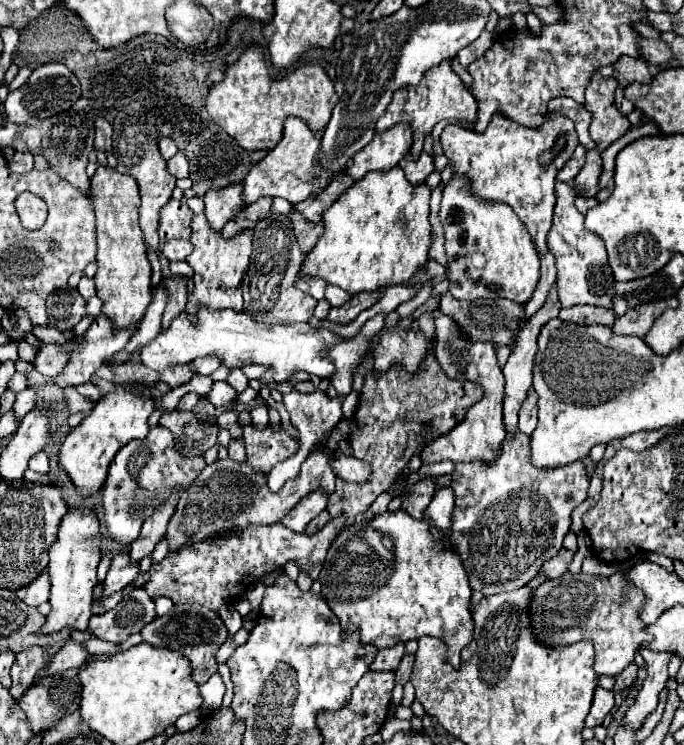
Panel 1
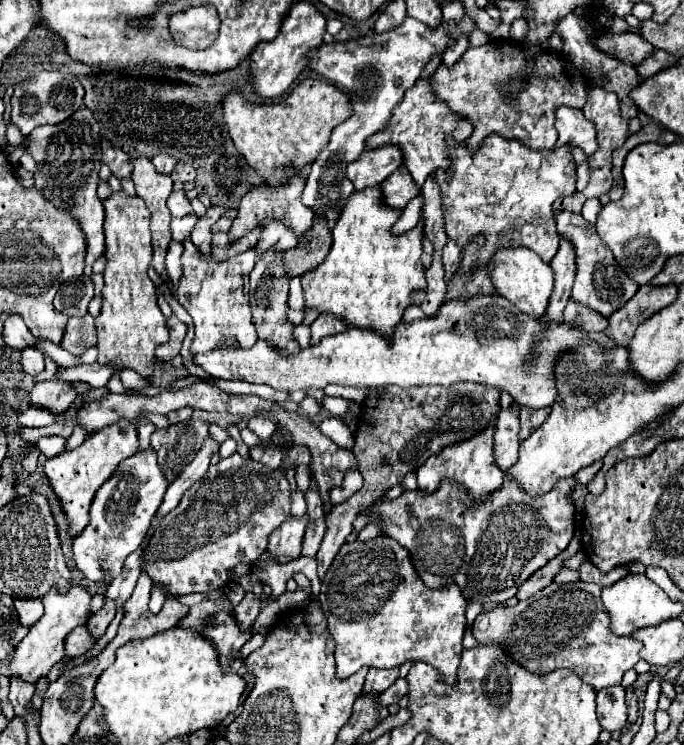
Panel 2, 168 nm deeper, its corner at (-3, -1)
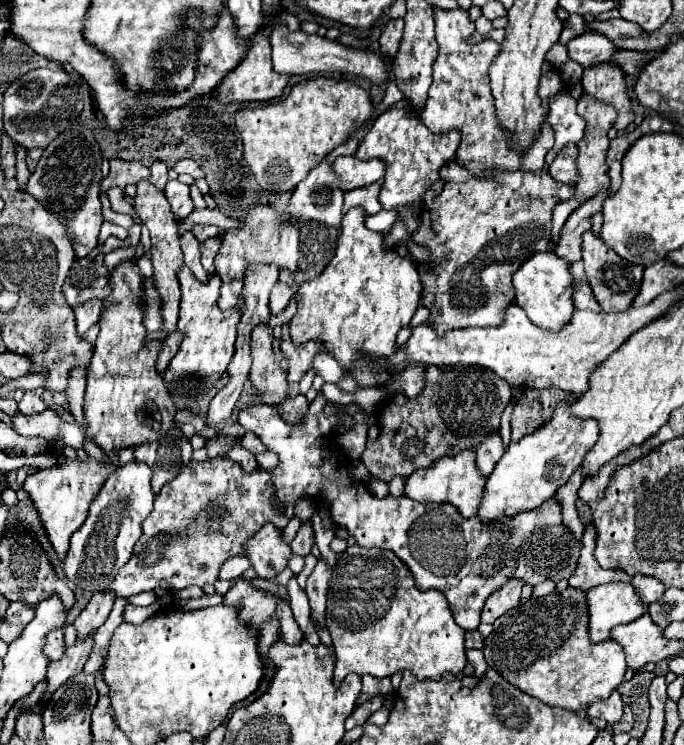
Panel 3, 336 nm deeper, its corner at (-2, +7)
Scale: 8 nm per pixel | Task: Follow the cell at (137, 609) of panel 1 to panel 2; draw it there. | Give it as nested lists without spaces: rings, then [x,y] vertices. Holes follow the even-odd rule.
[[[87,625],[75,627],[75,631],[71,631],[71,635],[67,635],[67,655],[71,657],[79,657],[85,655],[87,651],[91,651],[97,645],[97,637],[91,635],[91,631],[87,629]]]

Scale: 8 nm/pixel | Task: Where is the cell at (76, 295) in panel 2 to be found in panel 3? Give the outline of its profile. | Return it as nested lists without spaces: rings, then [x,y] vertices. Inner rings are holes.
[[[92,257],[76,259],[64,281],[66,303],[76,307],[92,297],[106,299],[110,295],[110,275],[112,271],[104,263],[94,263]]]

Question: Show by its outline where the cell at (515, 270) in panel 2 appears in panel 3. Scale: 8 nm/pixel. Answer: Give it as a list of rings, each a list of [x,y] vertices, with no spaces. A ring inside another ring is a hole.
[[[554,251],[536,253],[532,255],[516,273],[514,273],[514,287],[516,287],[516,303],[526,311],[534,325],[560,331],[564,329],[574,315],[574,301],[572,301],[572,273],[566,259],[558,257]]]

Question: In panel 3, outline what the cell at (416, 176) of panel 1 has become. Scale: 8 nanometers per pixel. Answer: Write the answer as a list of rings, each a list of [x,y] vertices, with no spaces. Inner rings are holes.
[[[378,185],[360,187],[358,191],[348,191],[344,195],[344,213],[352,207],[362,207],[366,215],[378,213],[382,207],[378,207]]]

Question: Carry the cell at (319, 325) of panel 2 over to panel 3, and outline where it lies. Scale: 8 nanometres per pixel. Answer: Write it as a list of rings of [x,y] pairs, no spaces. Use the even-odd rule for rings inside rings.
[[[282,341],[280,345],[282,353],[288,359],[288,381],[298,383],[312,367],[312,359],[314,355],[320,351],[318,343],[306,343],[306,347],[294,347],[294,343],[290,341]]]

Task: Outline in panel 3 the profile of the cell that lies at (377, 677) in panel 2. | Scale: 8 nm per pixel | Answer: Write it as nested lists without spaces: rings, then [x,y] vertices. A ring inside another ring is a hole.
[[[364,675],[362,677],[362,693],[358,697],[358,705],[362,705],[364,701],[376,697],[376,695],[390,695],[394,693],[392,689],[392,683],[390,679],[376,679],[376,677],[370,677],[370,675]]]

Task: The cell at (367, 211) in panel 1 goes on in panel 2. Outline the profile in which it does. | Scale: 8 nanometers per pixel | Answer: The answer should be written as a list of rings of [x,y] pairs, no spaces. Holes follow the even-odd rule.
[[[381,185],[367,187],[365,191],[353,191],[343,207],[343,213],[339,215],[333,227],[333,245],[325,261],[319,267],[301,275],[307,309],[317,307],[319,313],[333,313],[337,317],[345,317],[345,321],[355,327],[391,331],[391,327],[395,327],[395,323],[401,321],[405,307],[411,305],[409,293],[413,289],[425,287],[425,267],[421,263],[423,221],[419,221],[419,225],[409,229],[407,233],[395,235],[391,229],[401,215],[403,215],[403,209],[393,209],[383,203]]]

